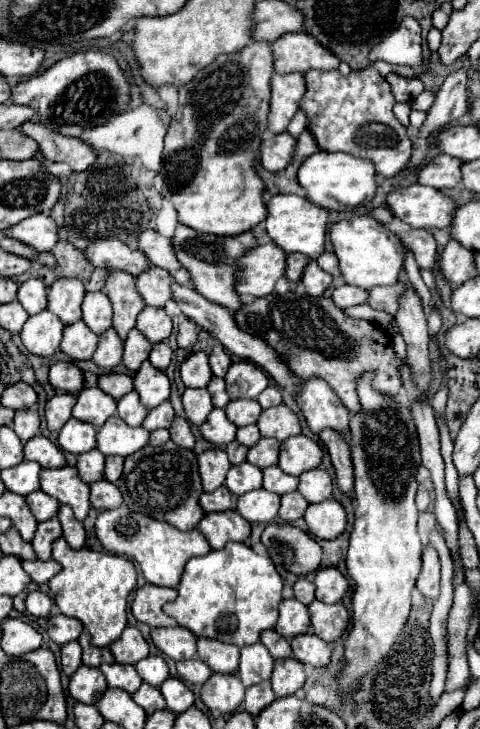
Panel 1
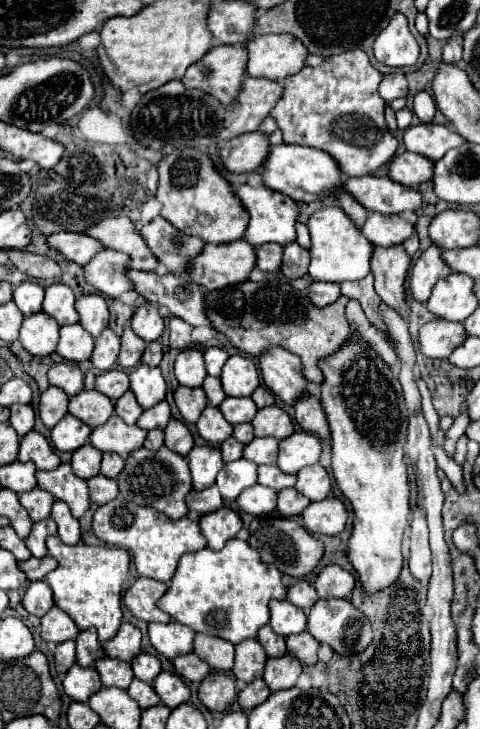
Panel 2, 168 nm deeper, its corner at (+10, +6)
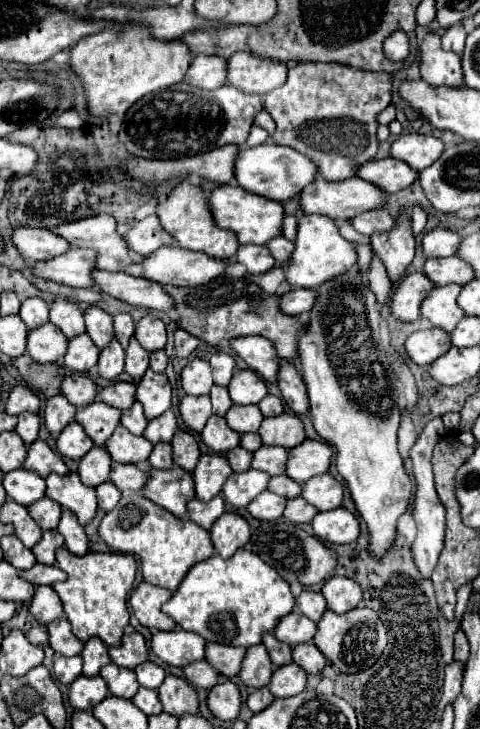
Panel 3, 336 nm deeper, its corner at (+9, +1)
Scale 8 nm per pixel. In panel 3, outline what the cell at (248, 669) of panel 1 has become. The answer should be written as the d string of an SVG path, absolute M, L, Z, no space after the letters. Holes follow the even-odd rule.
M255 645L255 647L249 647L247 649L247 655L243 659L243 665L241 665L241 681L247 685L247 687L253 687L253 689L259 689L259 687L265 687L269 685L271 681L271 675L273 675L273 663L265 651L263 645Z

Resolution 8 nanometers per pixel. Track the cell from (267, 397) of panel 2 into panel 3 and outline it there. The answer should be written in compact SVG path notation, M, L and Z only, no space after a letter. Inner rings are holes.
M267 395L267 399L263 399L259 403L259 409L261 409L261 413L265 417L277 417L277 415L281 415L285 411L285 405L283 405L283 401L279 397Z

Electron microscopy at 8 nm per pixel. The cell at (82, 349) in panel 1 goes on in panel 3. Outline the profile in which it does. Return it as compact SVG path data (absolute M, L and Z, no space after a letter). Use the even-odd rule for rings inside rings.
M87 333L77 335L75 339L69 341L69 349L65 355L65 367L77 373L87 373L93 365L97 365L99 359L99 349L91 341Z

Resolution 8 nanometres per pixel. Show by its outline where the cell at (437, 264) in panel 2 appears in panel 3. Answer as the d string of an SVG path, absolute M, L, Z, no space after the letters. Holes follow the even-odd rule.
M409 273L405 275L397 289L393 291L393 297L389 301L391 315L401 321L417 321L419 319L419 303L425 299L427 291L431 291L433 283L429 279L423 279L423 273Z

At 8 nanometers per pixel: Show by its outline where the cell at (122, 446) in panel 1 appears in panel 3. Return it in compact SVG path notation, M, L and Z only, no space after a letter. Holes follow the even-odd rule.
M119 425L111 439L105 443L105 449L117 463L141 463L149 459L153 443L147 441L145 437L135 437L125 427Z

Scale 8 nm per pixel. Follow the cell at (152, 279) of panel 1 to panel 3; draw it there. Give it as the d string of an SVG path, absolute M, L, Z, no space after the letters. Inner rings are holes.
M71 247L67 253L45 261L33 261L31 273L35 277L57 281L71 287L91 287L91 269L95 269L95 251Z

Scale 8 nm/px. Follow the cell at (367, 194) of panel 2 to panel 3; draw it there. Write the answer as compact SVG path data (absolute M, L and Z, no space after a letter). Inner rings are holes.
M317 177L315 183L309 183L301 193L299 193L301 201L301 209L303 213L311 215L311 213L317 213L317 215L325 215L325 217L331 217L333 221L335 219L353 219L355 215L363 213L363 211L369 211L369 209L375 209L375 207L383 207L385 203L385 193L379 191L379 187L375 187L373 183L367 183L359 177L351 177L351 179L345 179L345 181L339 181L339 183L329 183L327 179L321 179Z

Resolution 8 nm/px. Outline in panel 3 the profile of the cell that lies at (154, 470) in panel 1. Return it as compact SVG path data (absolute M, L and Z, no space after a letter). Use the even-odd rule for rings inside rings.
M173 467L171 471L151 469L149 473L151 479L147 481L143 495L173 515L185 517L185 505L195 497L193 475L181 467Z

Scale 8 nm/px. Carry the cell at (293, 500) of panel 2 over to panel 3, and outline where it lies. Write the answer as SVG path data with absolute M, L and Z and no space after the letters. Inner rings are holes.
M295 497L287 501L287 509L285 509L285 517L293 523L311 523L311 519L317 515L319 511L309 505L303 497Z

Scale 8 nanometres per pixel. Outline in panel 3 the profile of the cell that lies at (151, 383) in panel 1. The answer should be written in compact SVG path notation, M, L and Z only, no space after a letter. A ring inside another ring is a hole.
M149 369L137 385L137 401L145 407L145 417L149 421L171 409L171 385L167 375Z

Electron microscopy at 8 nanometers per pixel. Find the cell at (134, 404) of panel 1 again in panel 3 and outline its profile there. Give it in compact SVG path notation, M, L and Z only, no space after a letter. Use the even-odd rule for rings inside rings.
M135 403L133 407L129 407L127 411L123 411L121 415L121 425L125 429L129 429L133 435L143 435L145 427L147 427L147 417L143 415L143 407L139 403Z

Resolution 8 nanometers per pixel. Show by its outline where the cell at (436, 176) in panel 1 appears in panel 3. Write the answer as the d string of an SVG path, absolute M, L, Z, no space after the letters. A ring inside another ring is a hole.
M391 157L365 163L355 175L377 185L385 193L397 193L417 179L417 173L411 171L411 167L405 167L403 161Z

